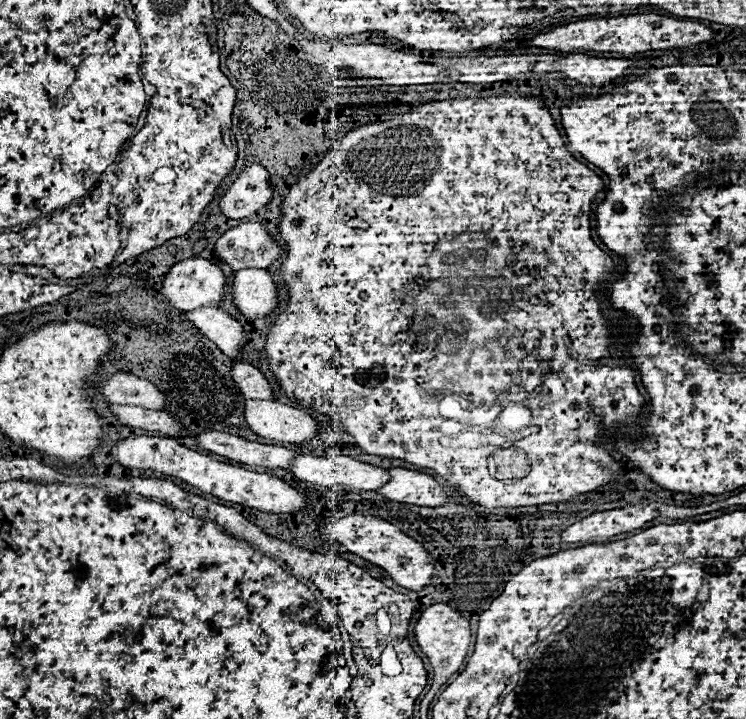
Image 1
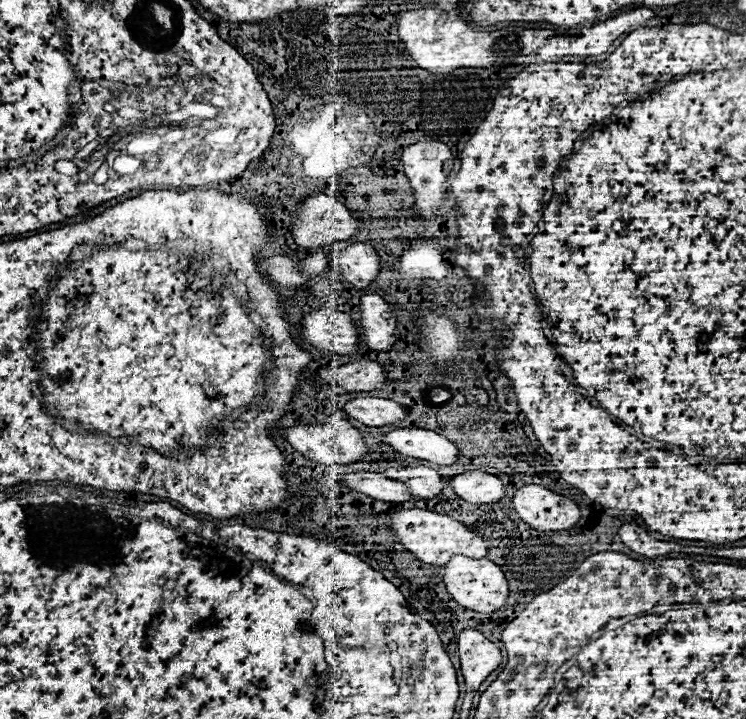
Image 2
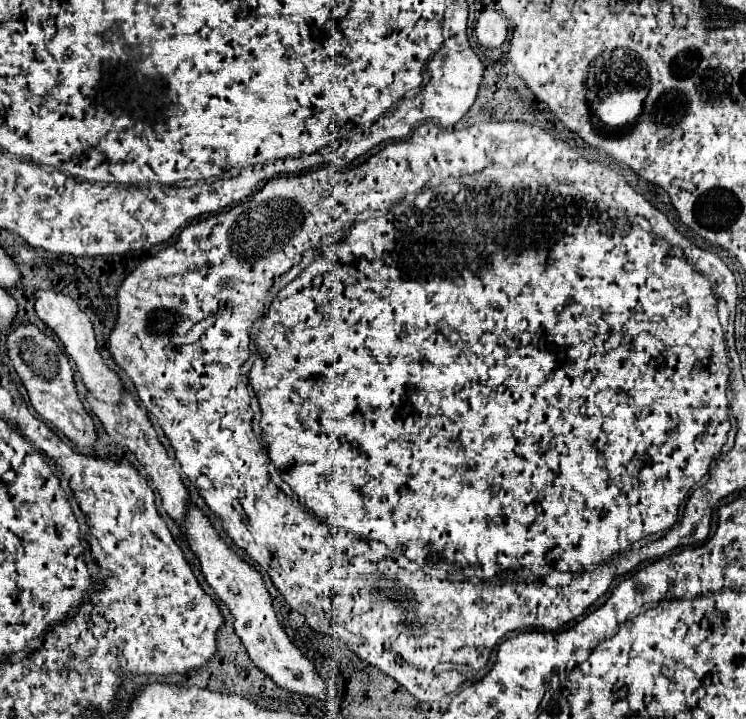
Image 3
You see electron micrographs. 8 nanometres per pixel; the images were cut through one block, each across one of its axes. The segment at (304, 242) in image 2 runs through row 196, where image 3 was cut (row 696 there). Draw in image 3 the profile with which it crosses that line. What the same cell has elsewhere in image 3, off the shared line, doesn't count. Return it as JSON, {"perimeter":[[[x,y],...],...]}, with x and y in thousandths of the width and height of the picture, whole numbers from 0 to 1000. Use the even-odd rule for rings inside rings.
{"perimeter":[[[252,704],[249,726],[244,734],[247,734],[247,743],[252,745],[257,768],[268,779],[268,793],[276,801],[276,809],[287,818],[292,832],[306,843],[308,854],[314,857],[314,879],[322,885],[340,926],[357,940],[362,940],[375,957],[437,976],[442,971],[437,949],[429,943],[421,924],[389,893],[389,887],[378,876],[365,846],[365,832],[354,818],[349,798],[335,784],[322,779],[306,762],[306,757],[295,751],[282,723],[263,704]]]}

